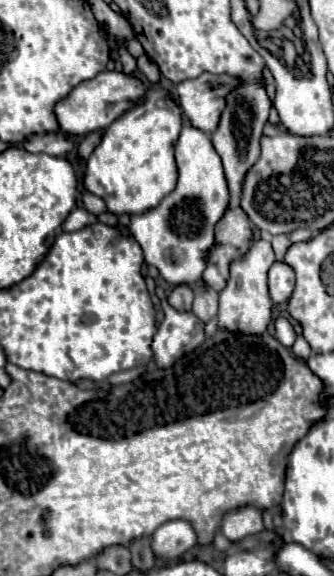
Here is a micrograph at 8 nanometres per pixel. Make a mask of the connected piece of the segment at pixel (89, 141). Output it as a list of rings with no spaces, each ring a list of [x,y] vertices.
[[[95,131],[95,133],[89,133],[83,141],[81,141],[81,145],[79,145],[79,151],[77,151],[77,157],[81,159],[81,161],[87,161],[89,159],[89,155],[93,153],[93,149],[95,149],[95,145],[101,141],[101,131]]]

